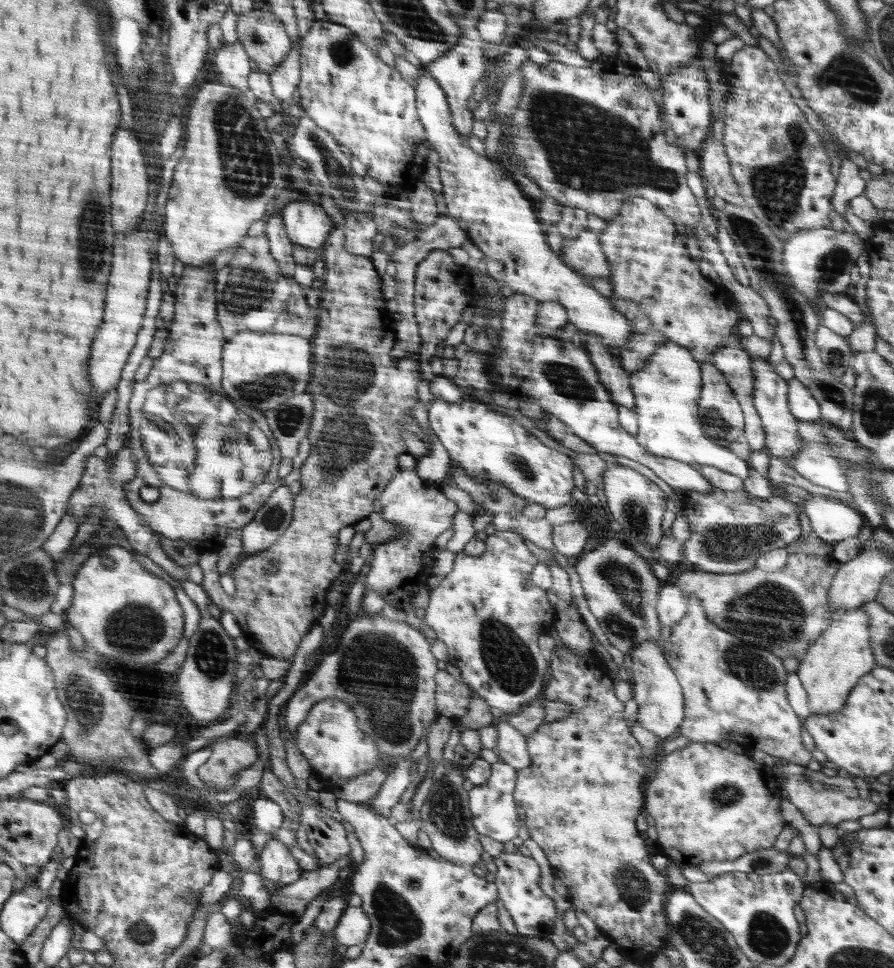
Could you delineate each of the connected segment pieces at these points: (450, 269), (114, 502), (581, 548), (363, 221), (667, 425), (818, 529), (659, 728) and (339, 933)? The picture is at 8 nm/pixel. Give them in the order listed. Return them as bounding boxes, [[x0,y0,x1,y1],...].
[[414,250,468,384],[67,447,203,584],[552,520,588,558],[342,210,378,256],[630,342,750,480],[801,494,866,545],[629,641,686,744],[333,907,371,945]]

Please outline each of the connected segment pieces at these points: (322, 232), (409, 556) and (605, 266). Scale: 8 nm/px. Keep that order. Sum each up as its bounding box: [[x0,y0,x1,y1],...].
[[281,195,332,248],[364,470,460,610],[562,228,611,283]]

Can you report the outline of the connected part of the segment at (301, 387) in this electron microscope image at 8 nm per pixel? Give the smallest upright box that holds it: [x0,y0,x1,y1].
[224,332,314,412]

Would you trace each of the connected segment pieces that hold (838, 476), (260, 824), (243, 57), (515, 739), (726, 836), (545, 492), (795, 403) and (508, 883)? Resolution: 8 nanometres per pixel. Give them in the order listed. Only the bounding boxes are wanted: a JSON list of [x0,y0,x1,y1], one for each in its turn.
[[786,446,848,491],[249,791,285,834],[214,42,252,94],[494,721,531,770],[647,743,785,866],[428,399,574,508],[788,377,821,422],[492,852,556,937]]

